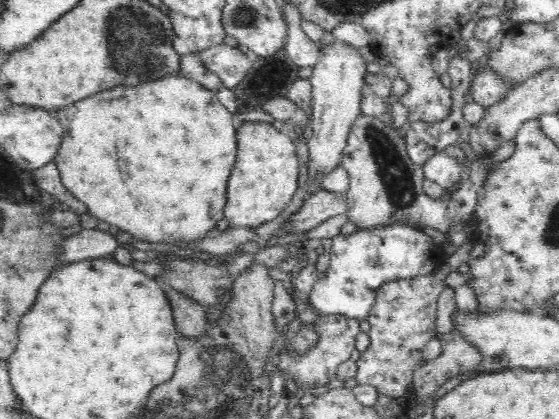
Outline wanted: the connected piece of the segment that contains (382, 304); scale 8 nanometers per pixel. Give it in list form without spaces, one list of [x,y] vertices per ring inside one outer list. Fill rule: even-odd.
[[[470,239],[458,246],[456,253],[444,258],[440,267],[430,275],[393,280],[384,283],[375,293],[374,303],[366,316],[370,323],[369,346],[361,352],[357,362],[357,383],[371,385],[382,395],[400,398],[413,390],[416,365],[422,361],[422,353],[436,332],[436,302],[447,287],[445,277],[470,259]]]

